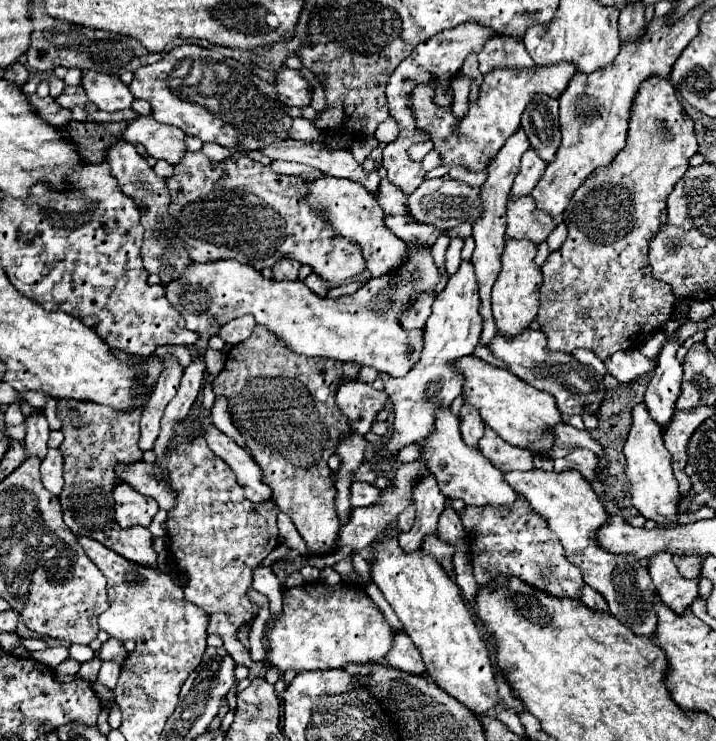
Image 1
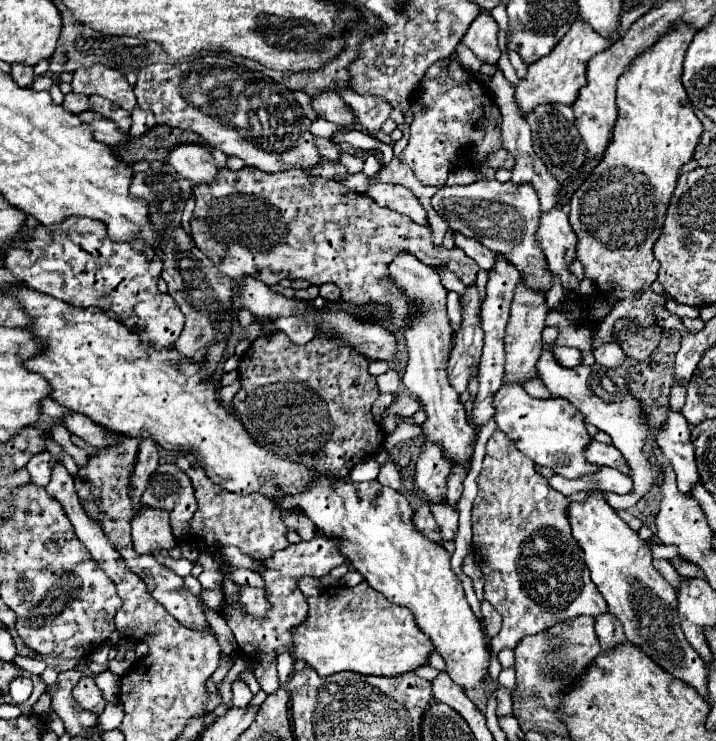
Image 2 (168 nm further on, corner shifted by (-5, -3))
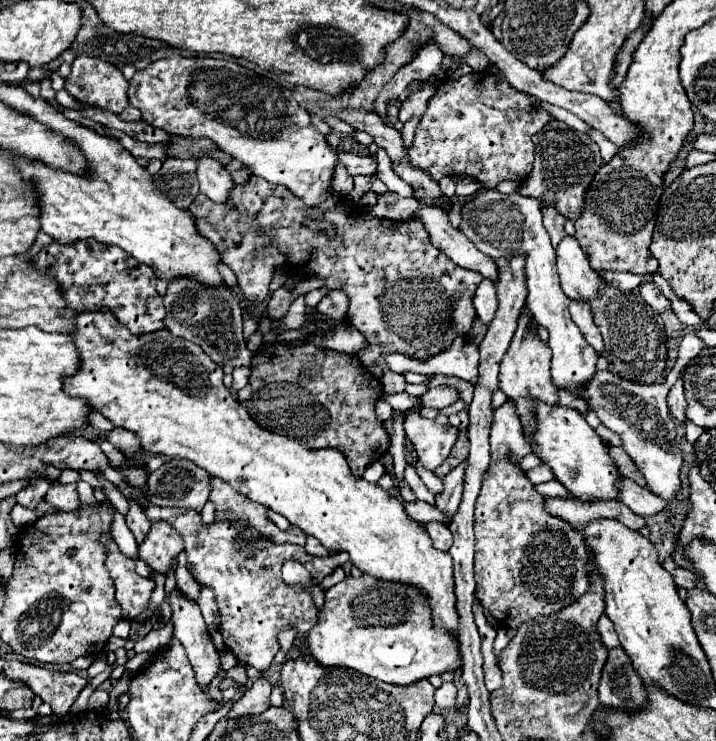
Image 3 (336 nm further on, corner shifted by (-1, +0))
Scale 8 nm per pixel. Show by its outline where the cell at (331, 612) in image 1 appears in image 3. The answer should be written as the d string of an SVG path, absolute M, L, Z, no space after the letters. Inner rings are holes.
M346 576L348 580L338 582L326 592L324 606L320 608L316 628L308 632L306 646L312 658L320 666L344 666L354 668L366 676L372 676L390 684L412 684L420 678L428 678L432 674L442 674L446 670L456 670L462 666L460 654L456 650L458 642L444 628L434 628L430 622L430 608L424 596L404 584L376 580L372 576ZM372 618L382 618L382 624L372 624Z

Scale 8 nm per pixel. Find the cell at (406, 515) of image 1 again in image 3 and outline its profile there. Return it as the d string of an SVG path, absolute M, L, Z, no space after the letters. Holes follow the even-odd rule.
M428 522L426 524L426 532L430 534L430 538L432 538L432 542L434 542L434 546L438 550L448 550L450 548L452 534L450 534L446 524L442 524L442 522Z

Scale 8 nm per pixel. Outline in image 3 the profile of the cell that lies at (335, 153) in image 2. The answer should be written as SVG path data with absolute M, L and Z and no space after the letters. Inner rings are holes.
M338 152L338 162L342 162L352 176L354 174L370 176L376 172L376 162L370 156L356 156L356 154L348 154L348 152Z

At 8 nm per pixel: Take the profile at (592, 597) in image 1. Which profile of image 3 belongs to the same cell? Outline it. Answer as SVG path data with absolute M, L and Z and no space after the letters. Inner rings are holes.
M610 648L598 686L600 704L608 708L638 710L646 698L640 684L642 680L636 674L628 654L622 648Z

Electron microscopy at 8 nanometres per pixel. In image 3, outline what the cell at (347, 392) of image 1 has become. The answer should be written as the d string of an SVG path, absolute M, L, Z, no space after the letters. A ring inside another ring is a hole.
M438 386L438 388L430 388L420 396L420 406L428 406L428 408L444 408L450 406L452 402L458 400L458 392L450 386Z

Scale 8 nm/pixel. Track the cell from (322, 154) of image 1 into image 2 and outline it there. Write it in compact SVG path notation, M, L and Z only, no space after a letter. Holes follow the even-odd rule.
M376 183L370 187L368 195L386 209L392 209L400 215L408 215L414 223L418 225L428 225L428 213L426 209L418 203L418 199L410 193L410 189L402 185L384 185Z

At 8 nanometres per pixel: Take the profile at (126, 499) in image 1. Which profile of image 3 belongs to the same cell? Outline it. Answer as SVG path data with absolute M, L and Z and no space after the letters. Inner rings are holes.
M152 524L148 536L138 544L138 554L140 558L160 574L166 574L170 568L170 560L178 556L184 550L182 536L168 524Z

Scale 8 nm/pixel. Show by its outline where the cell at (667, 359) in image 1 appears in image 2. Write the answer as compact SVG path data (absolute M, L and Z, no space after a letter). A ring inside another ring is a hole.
M668 411L666 425L658 431L658 445L666 459L672 463L678 489L684 495L692 495L692 489L700 483L700 475L694 461L694 445L690 439L690 427L684 423L682 413Z

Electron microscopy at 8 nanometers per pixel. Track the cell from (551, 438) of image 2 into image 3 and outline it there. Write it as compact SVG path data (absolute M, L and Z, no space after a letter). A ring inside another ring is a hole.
M532 400L534 406L534 434L530 436L532 452L554 470L556 480L566 486L568 492L582 500L614 500L614 482L620 476L616 464L610 460L606 444L600 436L586 424L584 416L568 406L548 406L544 402Z

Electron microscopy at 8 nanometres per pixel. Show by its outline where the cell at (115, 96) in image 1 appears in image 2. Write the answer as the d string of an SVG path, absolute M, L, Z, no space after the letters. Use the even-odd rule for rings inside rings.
M104 65L80 67L72 79L72 91L84 95L100 95L128 111L136 107L136 97L126 77Z

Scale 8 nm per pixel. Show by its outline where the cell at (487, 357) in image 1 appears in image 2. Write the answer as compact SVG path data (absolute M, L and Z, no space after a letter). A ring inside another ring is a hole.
M534 378L526 381L523 387L524 390L534 398L548 399L555 397L546 389L543 382L539 378Z

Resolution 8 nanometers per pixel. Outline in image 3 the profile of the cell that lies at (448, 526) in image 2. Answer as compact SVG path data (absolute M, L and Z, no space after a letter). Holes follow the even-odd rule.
M462 462L460 466L456 466L446 478L442 478L444 482L444 490L440 494L436 494L436 508L446 514L448 518L452 518L456 514L456 508L460 506L462 500L462 484L464 484L464 468L466 464Z

